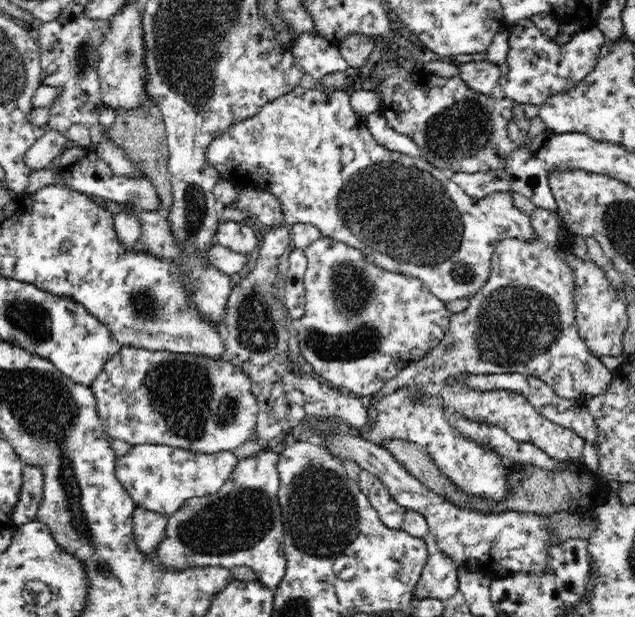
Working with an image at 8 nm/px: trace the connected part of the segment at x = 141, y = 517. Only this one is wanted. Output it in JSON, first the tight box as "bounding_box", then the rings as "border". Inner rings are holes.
{"bounding_box":[132,504,167,558],"border":[[[134,504],[132,520],[135,543],[138,545],[140,552],[153,558],[151,556],[152,550],[157,548],[160,540],[164,538],[167,515],[160,514],[155,510],[146,510]]]}

